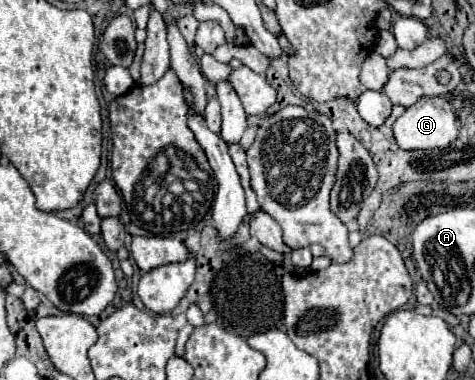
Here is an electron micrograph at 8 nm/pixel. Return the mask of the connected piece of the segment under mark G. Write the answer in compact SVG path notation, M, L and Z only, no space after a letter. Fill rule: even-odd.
M423 96L395 120L393 134L395 134L397 144L403 150L437 150L437 148L447 148L451 142L455 142L457 132L459 132L455 120L457 120L457 114L453 112L451 104L445 98L441 98L441 96L435 96L435 98Z

